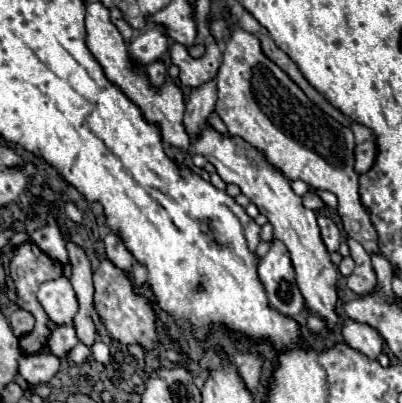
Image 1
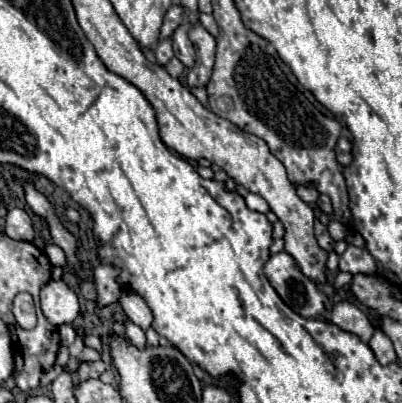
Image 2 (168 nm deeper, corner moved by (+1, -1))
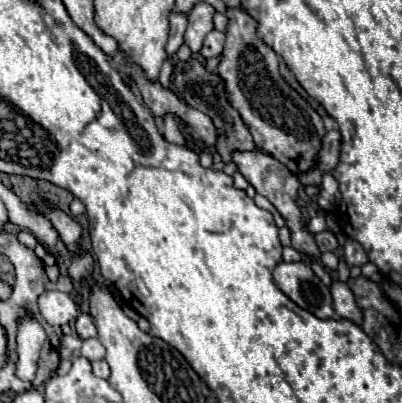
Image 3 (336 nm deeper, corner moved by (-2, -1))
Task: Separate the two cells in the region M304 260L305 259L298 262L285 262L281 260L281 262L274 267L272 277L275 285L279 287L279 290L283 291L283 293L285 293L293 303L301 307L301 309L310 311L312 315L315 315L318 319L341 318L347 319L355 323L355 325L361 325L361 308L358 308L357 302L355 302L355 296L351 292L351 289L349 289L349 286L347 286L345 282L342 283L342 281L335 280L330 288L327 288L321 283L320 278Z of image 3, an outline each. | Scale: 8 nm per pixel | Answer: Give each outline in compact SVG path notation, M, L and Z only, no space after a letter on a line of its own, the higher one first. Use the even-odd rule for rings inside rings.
M305 259L298 262L282 261L274 267L272 277L275 285L301 309L310 311L321 320L334 318L333 300L327 288L306 264Z
M335 280L330 286L330 292L333 300L333 309L335 310L334 319L347 319L355 325L361 325L362 312L355 302L355 296L349 289L349 286L342 281Z

